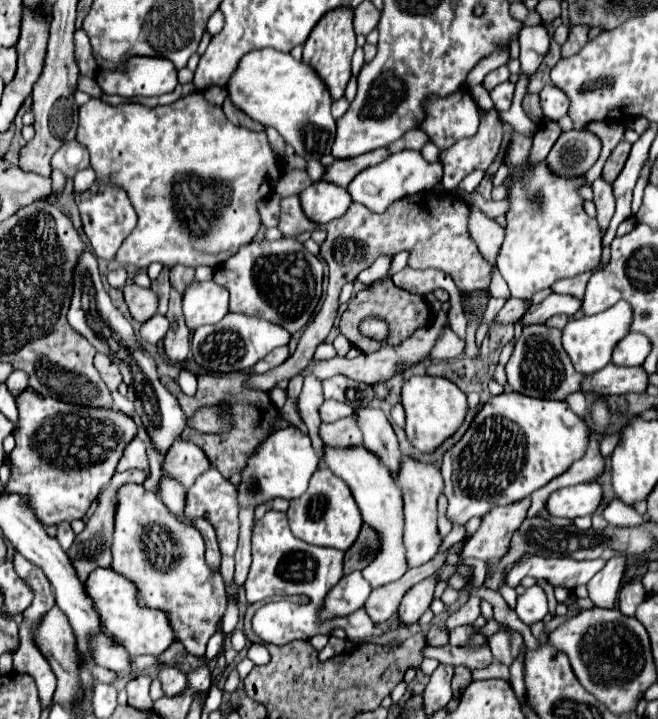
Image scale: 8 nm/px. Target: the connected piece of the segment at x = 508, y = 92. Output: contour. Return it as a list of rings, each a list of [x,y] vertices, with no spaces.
[[[507,80],[491,90],[491,98],[499,110],[509,110],[513,102],[513,92],[515,92],[515,84]]]

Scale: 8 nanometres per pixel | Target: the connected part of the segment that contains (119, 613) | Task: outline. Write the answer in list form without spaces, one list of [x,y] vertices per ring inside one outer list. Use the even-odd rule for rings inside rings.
[[[111,568],[93,570],[85,582],[85,592],[87,596],[91,596],[93,606],[99,614],[101,630],[111,640],[121,644],[131,656],[137,656],[137,654],[157,656],[163,650],[167,650],[175,640],[175,634],[171,632],[171,624],[167,624],[167,614],[159,610],[141,608],[137,602],[133,584],[129,580],[123,580],[123,576],[119,576],[115,570]]]

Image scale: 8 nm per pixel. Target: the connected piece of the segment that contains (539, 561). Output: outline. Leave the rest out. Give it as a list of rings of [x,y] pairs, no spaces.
[[[529,556],[523,558],[507,576],[507,584],[511,588],[521,586],[521,580],[525,576],[531,576],[535,580],[545,580],[553,588],[563,586],[567,590],[575,590],[575,586],[587,584],[601,568],[605,566],[605,560],[571,560],[569,557],[541,558],[541,556]]]

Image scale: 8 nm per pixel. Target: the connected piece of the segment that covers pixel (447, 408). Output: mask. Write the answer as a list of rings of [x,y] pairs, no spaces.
[[[411,376],[403,386],[401,402],[407,414],[407,440],[421,454],[433,454],[447,438],[451,438],[461,428],[467,414],[467,396],[451,380],[439,376]]]

